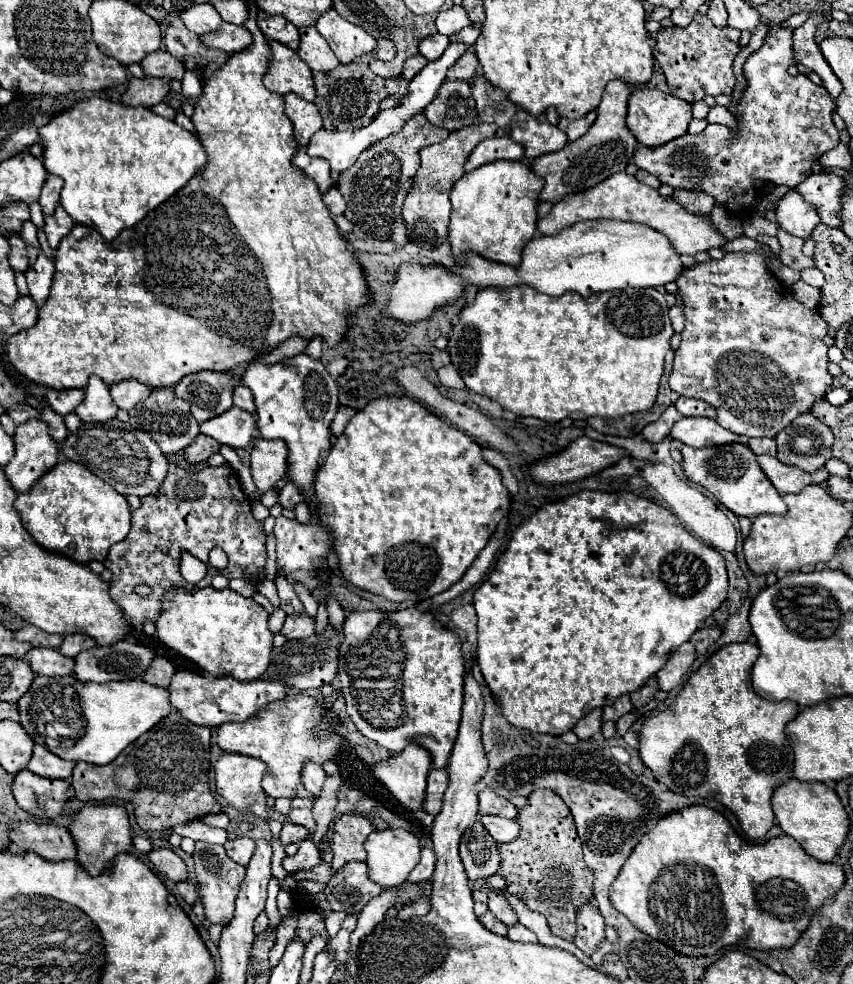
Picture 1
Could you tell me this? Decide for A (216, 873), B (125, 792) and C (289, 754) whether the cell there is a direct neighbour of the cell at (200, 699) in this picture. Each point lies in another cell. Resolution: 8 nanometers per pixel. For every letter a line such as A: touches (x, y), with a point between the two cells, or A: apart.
A: apart
B: touches (190, 720)
C: touches (252, 714)

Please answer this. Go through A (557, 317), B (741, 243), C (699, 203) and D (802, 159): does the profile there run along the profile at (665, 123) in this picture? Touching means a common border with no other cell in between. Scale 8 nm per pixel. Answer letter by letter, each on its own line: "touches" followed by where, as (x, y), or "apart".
A: apart
B: apart
C: apart
D: touches (662, 144)

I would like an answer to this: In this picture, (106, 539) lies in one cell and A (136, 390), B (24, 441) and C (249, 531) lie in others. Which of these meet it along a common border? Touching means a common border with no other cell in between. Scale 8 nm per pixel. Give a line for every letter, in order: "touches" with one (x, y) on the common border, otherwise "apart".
A: apart
B: touches (40, 478)
C: touches (123, 539)

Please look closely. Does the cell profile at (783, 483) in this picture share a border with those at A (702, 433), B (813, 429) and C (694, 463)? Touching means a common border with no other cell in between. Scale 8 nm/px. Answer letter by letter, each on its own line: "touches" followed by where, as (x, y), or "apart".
A: apart
B: touches (797, 466)
C: touches (767, 477)

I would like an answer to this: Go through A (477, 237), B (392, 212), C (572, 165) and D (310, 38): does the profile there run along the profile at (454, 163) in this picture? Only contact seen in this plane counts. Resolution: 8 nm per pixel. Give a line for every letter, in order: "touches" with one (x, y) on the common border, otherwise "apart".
A: touches (450, 204)
B: touches (411, 183)
C: apart
D: apart

